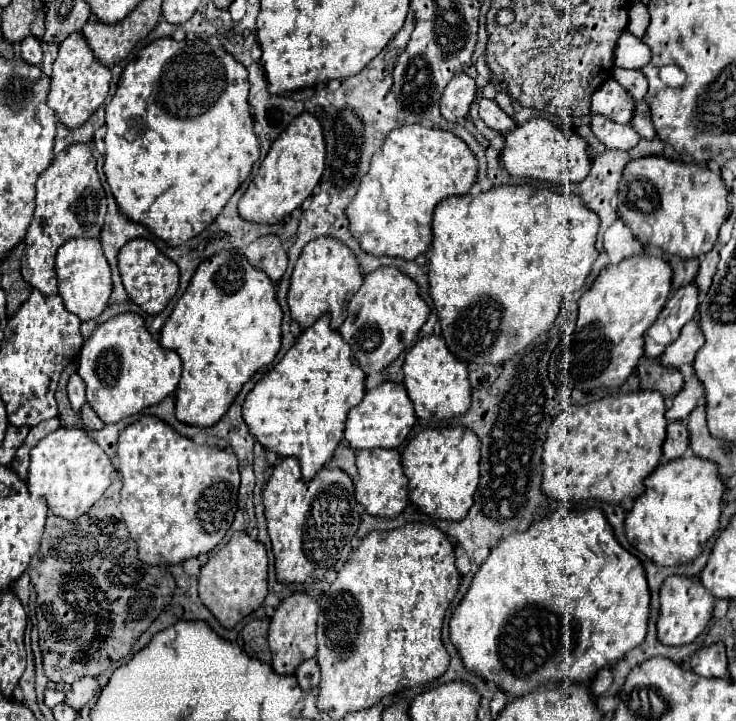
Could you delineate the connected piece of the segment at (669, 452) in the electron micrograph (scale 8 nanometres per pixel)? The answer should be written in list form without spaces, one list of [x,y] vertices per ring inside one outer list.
[[[673,421],[667,425],[667,439],[663,443],[663,461],[671,461],[689,453],[689,433],[683,421]]]

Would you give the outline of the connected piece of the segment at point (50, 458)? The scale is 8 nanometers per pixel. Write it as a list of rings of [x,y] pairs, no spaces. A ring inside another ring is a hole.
[[[59,427],[31,449],[27,485],[33,495],[43,495],[47,499],[47,505],[55,515],[73,521],[75,517],[87,513],[95,501],[99,501],[103,491],[111,485],[113,471],[115,467],[111,459],[85,429]]]

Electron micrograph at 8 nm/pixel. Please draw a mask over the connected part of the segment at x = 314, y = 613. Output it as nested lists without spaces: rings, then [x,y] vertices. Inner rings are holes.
[[[297,591],[297,593],[289,595],[287,599],[283,599],[279,603],[279,607],[275,609],[275,615],[271,617],[269,637],[267,637],[269,649],[271,649],[271,655],[273,655],[273,669],[277,673],[291,675],[301,661],[311,659],[315,655],[315,649],[317,649],[317,641],[315,641],[317,619],[319,619],[317,599],[311,597],[305,591]]]

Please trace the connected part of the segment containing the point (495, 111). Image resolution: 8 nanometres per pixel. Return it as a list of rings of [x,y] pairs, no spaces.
[[[481,99],[479,101],[479,115],[491,129],[495,129],[503,135],[515,127],[515,121],[493,99]]]

